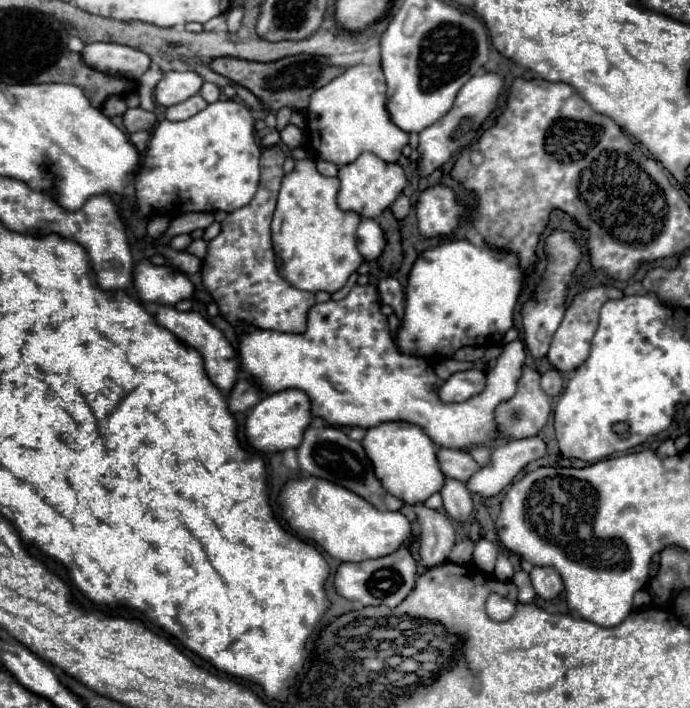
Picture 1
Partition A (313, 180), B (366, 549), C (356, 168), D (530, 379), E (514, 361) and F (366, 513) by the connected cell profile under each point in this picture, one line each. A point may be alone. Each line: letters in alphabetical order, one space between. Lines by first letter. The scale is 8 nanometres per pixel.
A
B F
C
D
E

